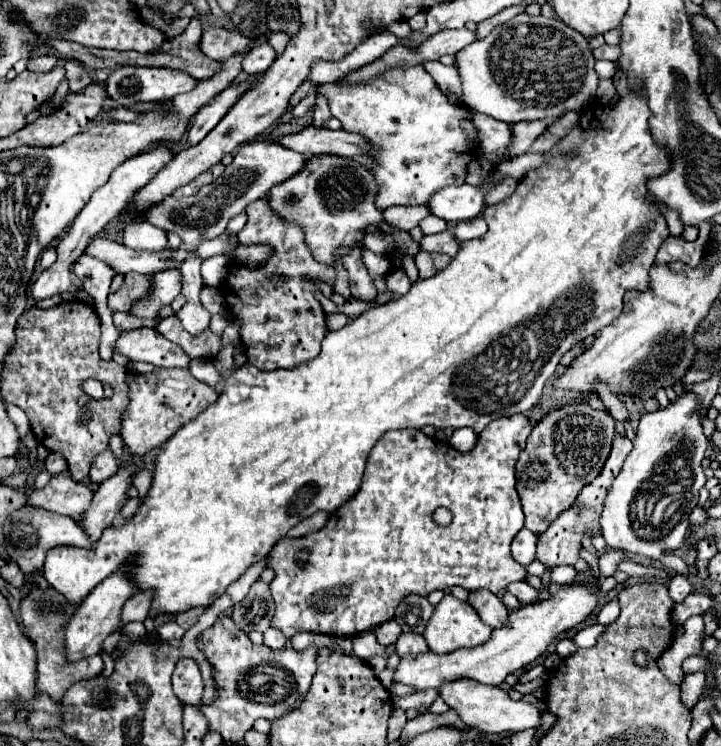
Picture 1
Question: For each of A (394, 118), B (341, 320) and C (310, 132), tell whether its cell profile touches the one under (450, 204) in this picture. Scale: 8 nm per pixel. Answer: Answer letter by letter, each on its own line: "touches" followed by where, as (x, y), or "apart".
A: touches (442, 187)
B: apart
C: apart

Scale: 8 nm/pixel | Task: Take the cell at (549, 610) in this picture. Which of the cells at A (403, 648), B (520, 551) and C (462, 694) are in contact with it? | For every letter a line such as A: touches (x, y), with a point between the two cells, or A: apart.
A: touches (415, 654)
B: apart
C: touches (471, 679)

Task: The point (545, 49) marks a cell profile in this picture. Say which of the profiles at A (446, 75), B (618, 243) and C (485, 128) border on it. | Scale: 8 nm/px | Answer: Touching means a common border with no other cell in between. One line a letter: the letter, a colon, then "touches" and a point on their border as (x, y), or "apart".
A: touches (457, 73)
B: touches (587, 106)
C: touches (490, 116)

